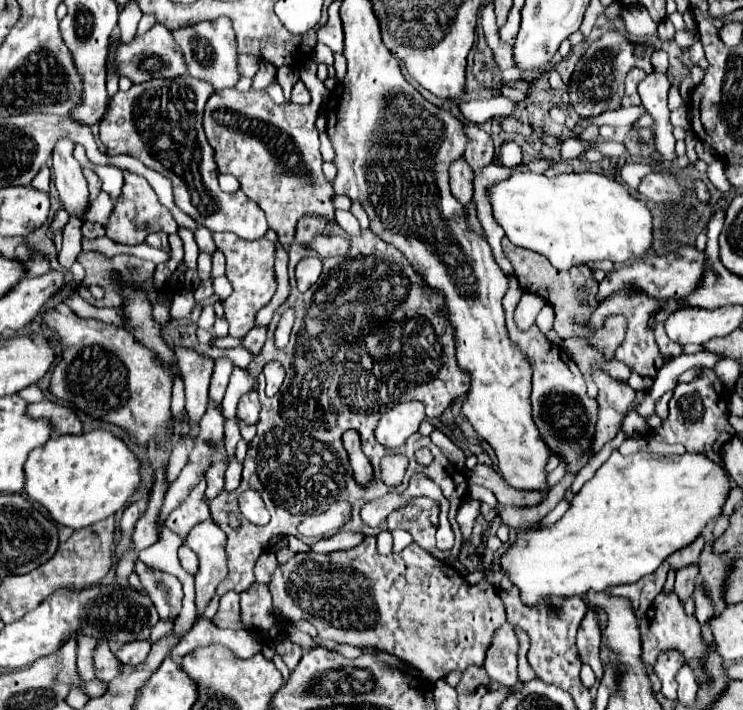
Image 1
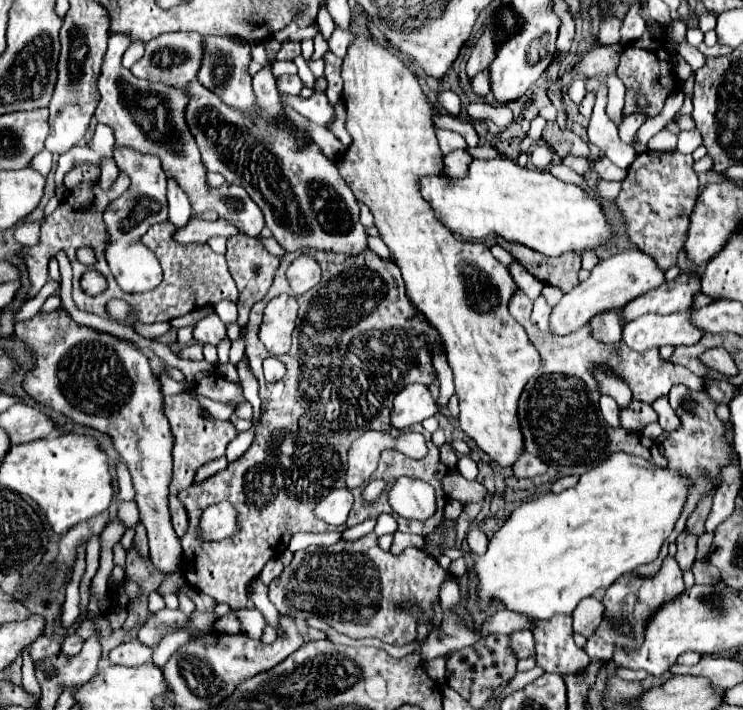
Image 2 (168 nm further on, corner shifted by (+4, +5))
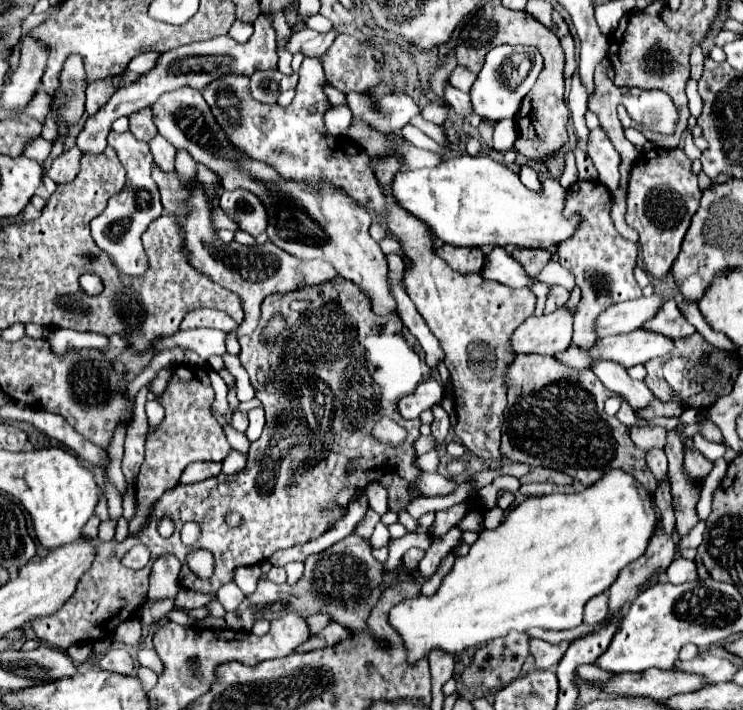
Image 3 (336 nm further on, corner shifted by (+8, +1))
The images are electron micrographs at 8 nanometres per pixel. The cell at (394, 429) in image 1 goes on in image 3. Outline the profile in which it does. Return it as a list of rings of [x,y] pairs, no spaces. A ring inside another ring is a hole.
[[[431,377],[419,383],[419,387],[413,393],[409,393],[399,401],[399,411],[405,419],[415,419],[423,411],[431,409],[437,401],[441,401],[441,397],[443,397],[443,387],[439,385],[437,379]]]

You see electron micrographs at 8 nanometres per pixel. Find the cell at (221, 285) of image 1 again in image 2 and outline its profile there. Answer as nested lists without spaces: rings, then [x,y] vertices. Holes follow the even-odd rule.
[[[219,301],[215,303],[215,313],[221,317],[223,323],[231,323],[237,319],[237,307],[233,301]]]

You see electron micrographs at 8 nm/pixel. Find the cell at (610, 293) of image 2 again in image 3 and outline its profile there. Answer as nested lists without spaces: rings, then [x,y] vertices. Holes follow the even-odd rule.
[[[559,307],[557,311],[541,317],[525,319],[511,335],[513,355],[539,353],[555,355],[571,345],[573,313]]]

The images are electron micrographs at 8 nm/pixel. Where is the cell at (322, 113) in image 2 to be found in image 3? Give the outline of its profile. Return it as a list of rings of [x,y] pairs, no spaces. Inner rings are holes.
[[[345,105],[333,107],[325,113],[325,125],[331,135],[347,135],[351,123],[351,109]]]

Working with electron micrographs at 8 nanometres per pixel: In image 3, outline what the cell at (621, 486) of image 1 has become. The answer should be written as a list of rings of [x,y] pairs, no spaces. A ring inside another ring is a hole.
[[[621,469],[605,473],[581,493],[527,497],[507,513],[497,529],[479,531],[479,539],[471,545],[471,551],[455,559],[453,569],[431,597],[419,595],[395,605],[389,613],[389,625],[405,643],[407,663],[427,659],[435,649],[459,655],[469,647],[505,637],[509,631],[527,631],[533,627],[547,631],[573,629],[581,625],[585,603],[611,587],[619,571],[645,553],[655,523],[657,517],[651,509],[649,493]]]

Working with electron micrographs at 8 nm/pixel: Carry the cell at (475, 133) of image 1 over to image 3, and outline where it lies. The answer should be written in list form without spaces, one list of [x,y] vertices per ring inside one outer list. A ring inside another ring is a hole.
[[[427,103],[427,107],[423,109],[423,115],[425,115],[425,119],[441,125],[443,123],[443,111],[447,111],[445,105],[441,105],[441,103]]]

